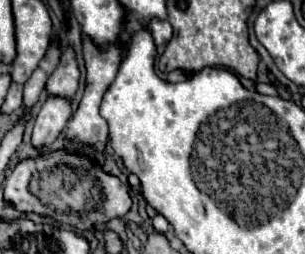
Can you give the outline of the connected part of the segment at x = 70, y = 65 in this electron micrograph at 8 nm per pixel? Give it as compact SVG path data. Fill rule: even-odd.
M63 47L63 57L59 67L51 73L51 77L47 79L47 93L55 95L55 97L65 97L65 99L73 99L75 91L79 85L79 69L77 69L77 61L73 55L71 47Z

